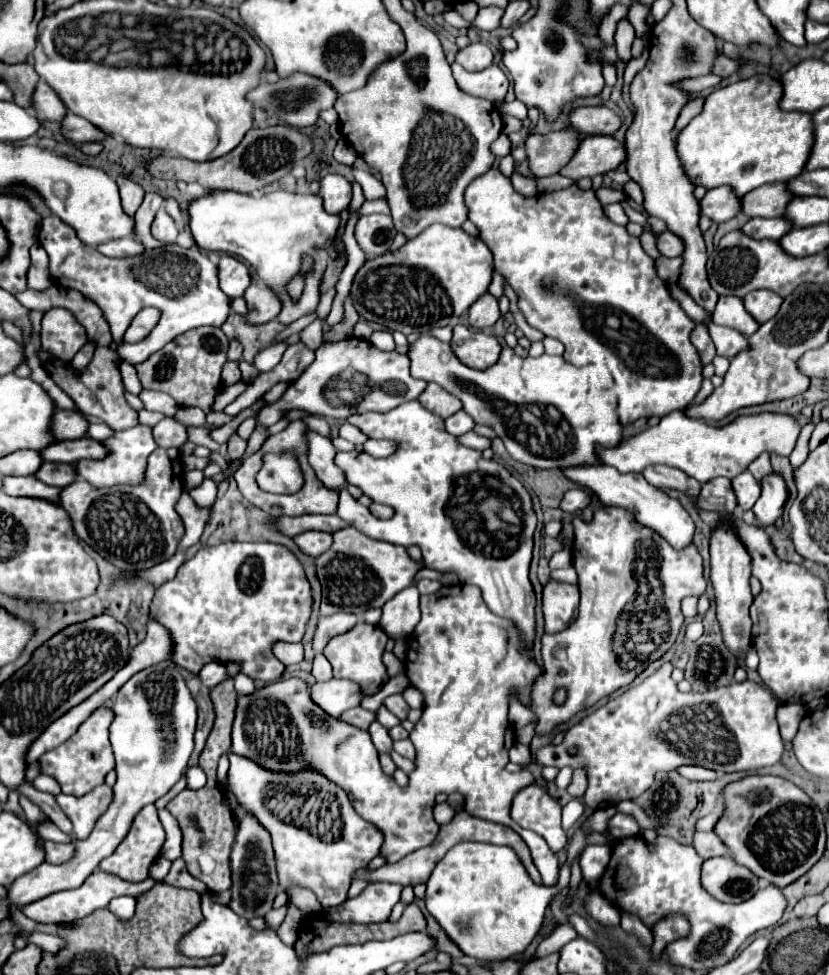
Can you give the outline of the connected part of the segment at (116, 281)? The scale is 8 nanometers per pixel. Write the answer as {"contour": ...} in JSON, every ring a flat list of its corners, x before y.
{"contour":[[58,216,42,220,38,240,50,256,50,274,54,284,80,290,84,296,92,298,108,314,114,340,122,338,132,318,142,308,152,306,160,310,158,324,144,340,118,346,118,354,128,364,144,362,152,352,158,352,164,344,186,330,198,326,222,326,230,314,228,296,218,288,216,264,212,264,196,246,186,250,170,244,162,250,146,250,140,256,108,258,96,248,80,244,74,228,66,226]]}

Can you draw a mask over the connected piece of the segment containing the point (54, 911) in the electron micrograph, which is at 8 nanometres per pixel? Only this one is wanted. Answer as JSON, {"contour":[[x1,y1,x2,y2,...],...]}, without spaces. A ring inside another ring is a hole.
{"contour":[[96,870,92,872,92,876,86,878,86,882,76,888,76,890,62,890,62,892,56,892,56,894,50,894,42,900,36,900,36,902,30,902,24,906,24,914,36,922,44,922,44,924,54,924,54,922,68,922,66,918,84,918,88,914,92,914,94,910,98,908,106,908,108,902,116,896,138,896,140,892,144,892,146,888,152,888,154,886,154,880,148,880,146,882,124,882,122,878,116,878,108,872,102,872,102,870],[66,916,66,918,60,918]]}

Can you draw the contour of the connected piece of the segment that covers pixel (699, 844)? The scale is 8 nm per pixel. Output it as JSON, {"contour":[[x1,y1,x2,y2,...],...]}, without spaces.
{"contour":[[696,832,692,846,704,860,712,856,728,856,728,850,724,850,724,844,714,836,714,832]]}

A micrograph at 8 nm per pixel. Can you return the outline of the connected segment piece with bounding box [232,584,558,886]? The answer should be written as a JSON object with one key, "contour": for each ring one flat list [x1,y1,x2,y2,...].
{"contour":[[466,584,444,586,436,594,422,596,420,608,422,608,422,618,414,628,406,656,406,676,410,684,424,694,424,710,409,734,410,740,416,746,416,762,414,762,416,770,410,774,410,782,406,788,400,788,392,778,382,774,379,753,370,740,370,734,366,730,356,730,356,726,348,726,348,722,340,722,340,718,324,714,324,710,320,710,320,706,312,702,308,682,300,678,286,678,286,680,282,678,278,682,266,684,264,688,248,696,238,696,236,716,232,724,232,752,246,756,270,770,294,772,304,766,314,766,316,770,320,770,326,778,330,778,348,792,350,800,354,802,352,806,364,820,372,822,384,832,384,846,380,852,386,856,388,862,396,862,398,858,432,844,438,832,438,824,432,818,434,798,438,792,444,794,458,792,464,796,464,808,472,816,494,820,516,830,522,836,522,840,530,846,542,882,546,886,552,886,558,880,556,854,548,848,542,836,530,830,522,830,522,826,516,824,510,816,512,798,520,792,520,788,534,784,534,776,528,769,517,773,506,770,508,750,516,743,515,729,508,722,508,692,510,688,516,688,518,698,522,698,522,702,528,702,530,682,534,682,536,676,540,674,540,666,518,652,520,642,516,630,512,628,512,622,492,614,482,600,480,588,476,586,466,586]]}

